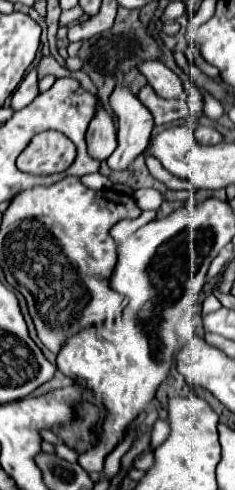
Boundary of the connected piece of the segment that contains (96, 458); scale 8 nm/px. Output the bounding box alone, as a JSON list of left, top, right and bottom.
[79,451,103,471]

